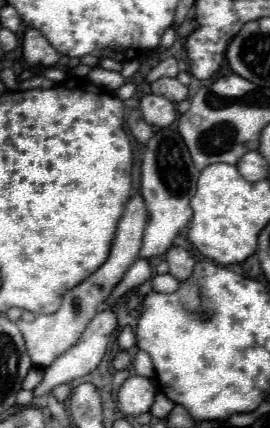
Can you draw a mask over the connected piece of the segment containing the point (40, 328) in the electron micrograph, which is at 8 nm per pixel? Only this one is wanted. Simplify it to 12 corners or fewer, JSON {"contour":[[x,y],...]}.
{"contour":[[142,196],[126,204],[108,260],[58,312],[18,320],[36,368],[62,356],[140,256]]}

